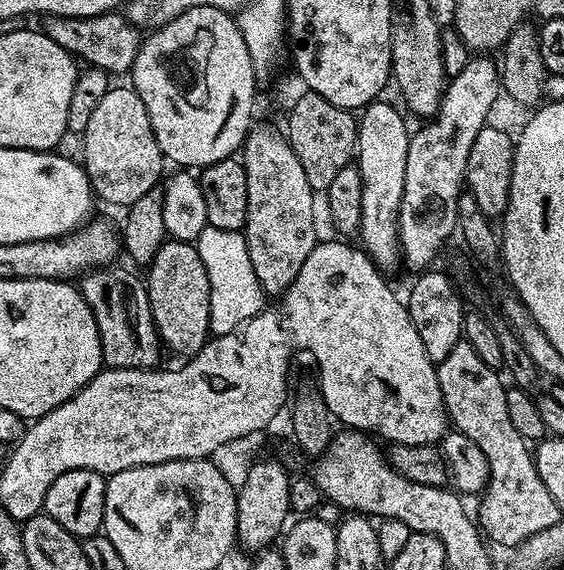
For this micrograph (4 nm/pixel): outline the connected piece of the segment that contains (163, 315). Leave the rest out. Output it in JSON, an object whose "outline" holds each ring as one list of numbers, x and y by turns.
{"outline":[[168,238,157,249,153,261,146,268,145,284,148,301,151,302,152,315,160,340,169,348,172,347,182,357,190,357,207,342,211,330,209,321,209,277,206,276,205,265,202,264,195,243,186,243,180,239]]}

